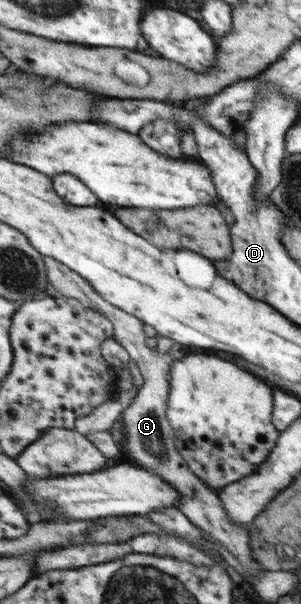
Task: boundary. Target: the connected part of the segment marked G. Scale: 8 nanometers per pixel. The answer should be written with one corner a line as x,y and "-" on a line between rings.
44,256
48,267
49,281
59,294
75,298
100,311
115,323
116,336
114,340
120,343
135,360
143,378
144,383
139,388
137,395
132,399
129,406
122,412
122,430
126,437
120,441
125,444
130,462
140,465
146,470
161,474
165,481
174,485
181,492
180,510
188,516
196,527
212,535
222,547
230,550
230,553
238,559
242,567
248,569
250,575
262,573
262,564
252,556
250,546
250,525
236,522
227,511
223,500
219,497
217,490
210,487
202,480
186,462
186,459
176,448
176,433
167,417
168,399
170,394
170,371
178,356
156,353
155,349
146,346
145,322
137,316
122,310
119,306
108,302
83,276
72,270
69,266
62,264
59,260

